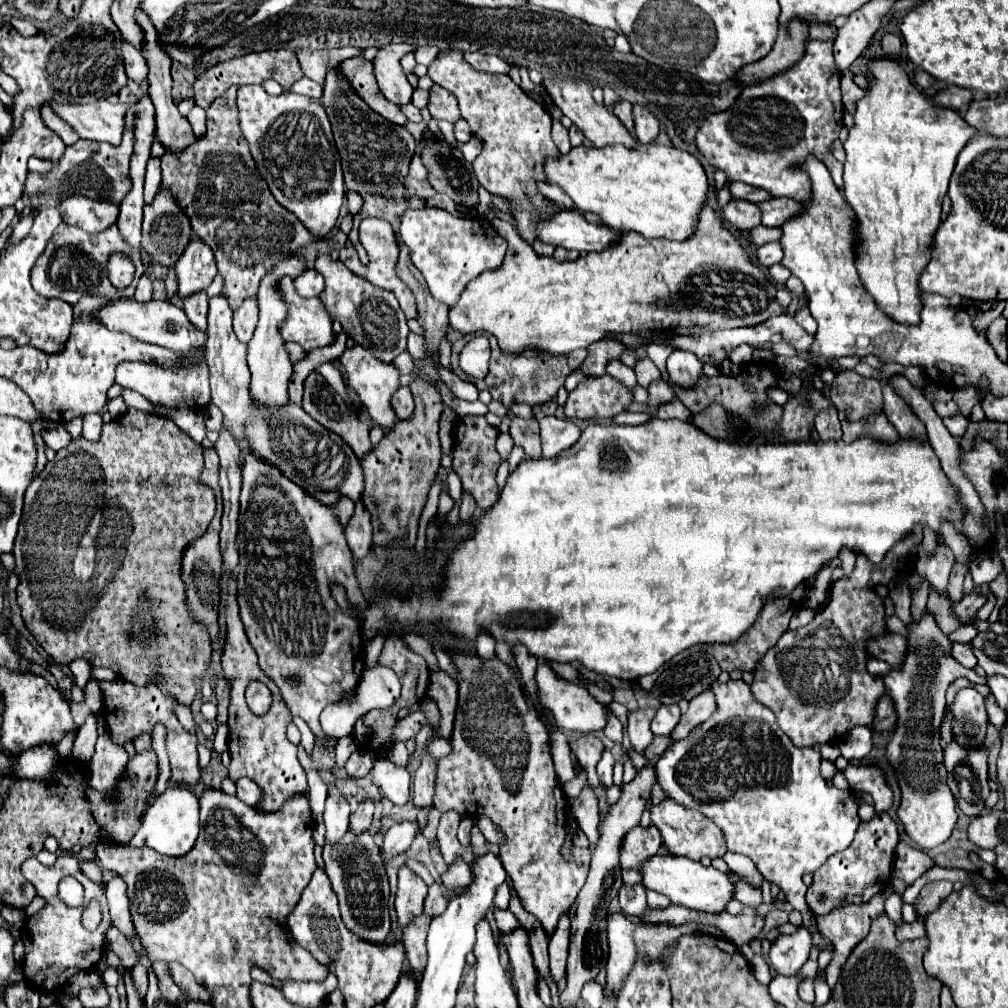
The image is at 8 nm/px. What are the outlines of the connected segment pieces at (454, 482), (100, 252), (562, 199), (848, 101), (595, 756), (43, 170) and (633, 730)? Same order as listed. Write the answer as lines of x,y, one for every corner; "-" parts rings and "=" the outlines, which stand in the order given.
450,471
447,480
448,493
454,499
454,501
460,506
462,495
462,484
458,475
454,471
=
62,222
60,228
54,232
52,240
48,242
46,254
40,256
40,260
36,262
32,270
32,286
42,296
60,298
68,304
76,304
82,296
100,296
106,300
118,300
122,296
132,298
134,286
120,290
112,286
112,282
108,280
108,272
106,272
108,258
114,252
124,252
124,250
128,250
128,244
120,240
116,224
112,224
110,228
98,234
90,234
90,232
84,232
82,228
72,228
=
538,182
538,190
549,200
556,202
558,205
566,206
566,208
576,208
571,198
565,194
558,186
552,186
545,182
=
844,70
842,72
842,102
844,102
844,112
854,116
856,114
856,102
862,100
866,96
866,92
856,86
854,82
854,74
850,70
=
580,734
578,738
570,738
568,744
570,744
570,750
576,754
578,764
588,768
588,784
592,788
604,787
603,783
598,780
595,768
596,762
600,760
600,754
604,750
604,744
594,734
=
34,156
30,157
28,160
29,171
37,172
40,175
45,175
52,167
53,164
50,160
42,160
=
646,708
646,710
636,710
636,712
628,714
628,728
626,730
628,730
630,742
638,754
644,754
646,748
654,740
654,734
650,730
650,720
652,720
654,712
656,710

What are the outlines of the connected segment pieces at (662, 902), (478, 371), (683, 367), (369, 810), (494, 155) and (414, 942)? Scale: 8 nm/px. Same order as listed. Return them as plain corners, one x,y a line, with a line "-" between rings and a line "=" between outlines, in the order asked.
647,890
646,893
647,893
647,903
648,903
648,906
650,907
664,908
664,907
667,907
671,903
668,897
662,894
658,894
657,892
=
476,336
464,346
460,354
460,368
474,378
484,378
488,372
488,358
490,358
488,338
=
674,350
668,356
666,370
668,370
670,382
684,390
696,388
700,376
702,376
702,364
700,364
700,360
696,360
696,356
692,356
692,352
=
366,800
364,804
358,806
356,812
350,814
350,826
348,826
348,830
350,830
354,836
364,834
364,832
370,828
372,814
374,814
374,806
372,806
370,800
=
440,50
428,66
428,74
458,98
462,118
470,124
472,134
482,140
482,152
472,162
478,182
490,194
512,196
516,204
528,204
536,196
544,200
536,190
536,180
544,180
540,176
540,156
558,156
550,136
552,118
546,108
528,98
508,74
488,74
470,66
462,50
=
418,916
408,924
408,928
402,928
402,942
406,948
408,962
416,974
422,974
426,968
426,932
428,932
430,916

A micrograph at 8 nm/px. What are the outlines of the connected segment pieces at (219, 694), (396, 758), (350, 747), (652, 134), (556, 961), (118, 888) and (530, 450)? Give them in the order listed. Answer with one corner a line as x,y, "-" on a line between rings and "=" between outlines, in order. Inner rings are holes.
220,676
218,680
218,686
216,686
216,698
218,698
218,718
216,722
226,722
228,720
228,702
230,702
230,696
228,696
228,682
=
396,742
394,746
392,746
392,750
390,750
390,754
388,754
388,760
392,760
394,764
398,764
398,766
406,766
408,764
408,750
406,750
406,742
=
343,737
337,740
337,744
335,747
335,761
338,767
344,767
348,758
351,756
353,752
358,749
358,745
354,743
354,739
349,737
=
634,104
632,114
634,114
634,134
636,134
638,142
642,142
642,144
652,142
660,132
658,120
640,104
=
564,914
560,918
560,924
556,926
556,932
550,938
550,976
554,984
558,984
566,974
564,970
566,970
568,942
570,942
570,918
=
114,874
108,882
106,882
106,898
108,898
108,908
110,908
110,916
112,916
112,924
126,936
126,940
130,942
136,936
134,924
132,924
132,914
130,914
130,900
128,900
128,892
126,892
126,884
124,880
=
514,418
510,424
510,434
514,438
516,446
522,446
526,456
540,456
540,434
538,434
538,422
526,422
522,418

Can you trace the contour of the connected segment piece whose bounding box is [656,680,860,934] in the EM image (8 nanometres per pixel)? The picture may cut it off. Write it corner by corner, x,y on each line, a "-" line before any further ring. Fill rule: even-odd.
728,680
724,684
716,682
712,688
718,702
716,712
686,738
676,740
660,756
656,764
658,784
668,798
682,806
696,808
714,820
724,834
728,850
748,856
768,882
778,884
788,902
802,912
803,926
810,933
816,933
816,921
806,903
808,887
802,878
806,872
820,868
828,856
848,848
852,842
860,826
854,792
826,784
818,770
822,760
820,752
814,748
796,748
780,730
774,712
752,696
750,686
744,680

